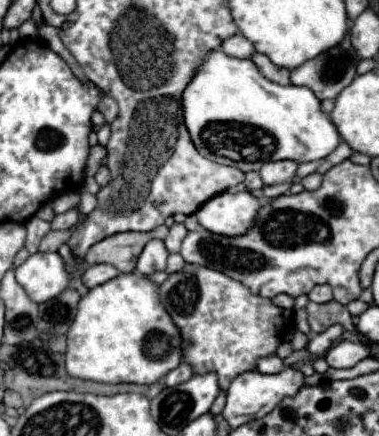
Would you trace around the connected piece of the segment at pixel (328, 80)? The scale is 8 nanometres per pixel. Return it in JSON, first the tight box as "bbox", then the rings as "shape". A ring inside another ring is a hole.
{"bbox":[291,36,359,100],"shape":[[[347,36],[339,46],[335,46],[335,50],[327,50],[319,58],[313,58],[311,62],[291,70],[291,84],[311,88],[319,100],[335,100],[339,92],[357,76],[357,62],[359,56],[355,54]]]}

